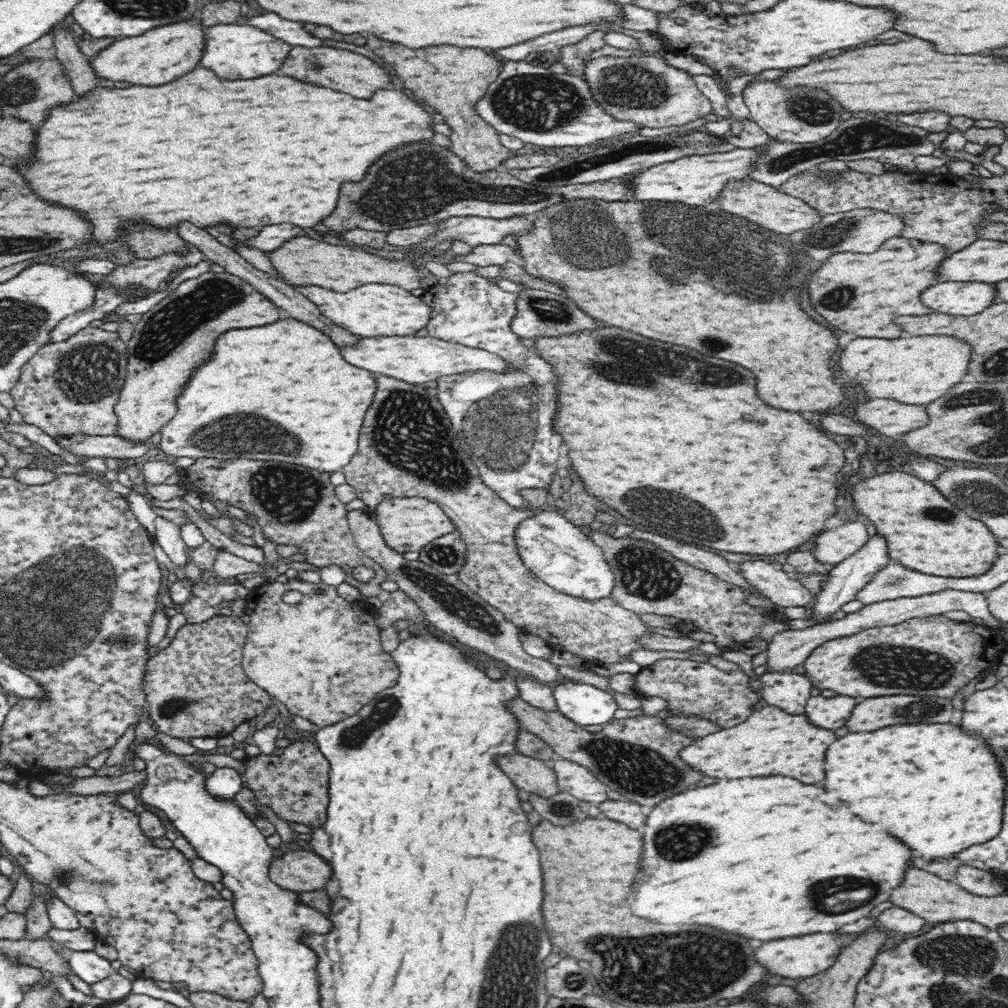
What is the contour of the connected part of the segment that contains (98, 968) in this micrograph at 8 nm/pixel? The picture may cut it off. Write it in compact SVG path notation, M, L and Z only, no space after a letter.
M90 950L74 952L72 958L67 963L73 970L73 974L80 977L89 985L104 980L104 978L112 973L111 962Z

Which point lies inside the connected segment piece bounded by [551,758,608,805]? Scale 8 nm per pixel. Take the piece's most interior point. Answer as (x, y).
(573, 778)

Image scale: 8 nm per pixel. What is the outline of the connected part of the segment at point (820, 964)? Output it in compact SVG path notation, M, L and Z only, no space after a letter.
M834 931L828 932L828 936L812 934L812 936L798 936L792 940L772 940L772 942L764 942L756 950L756 958L770 974L784 978L811 978L833 965L837 953L845 948L851 936L852 934L849 933L839 934Z

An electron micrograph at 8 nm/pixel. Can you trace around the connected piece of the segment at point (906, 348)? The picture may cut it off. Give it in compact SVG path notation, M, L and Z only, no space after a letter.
M910 336L896 340L856 338L840 356L840 366L870 398L892 398L904 404L926 405L962 382L972 348L952 336Z

